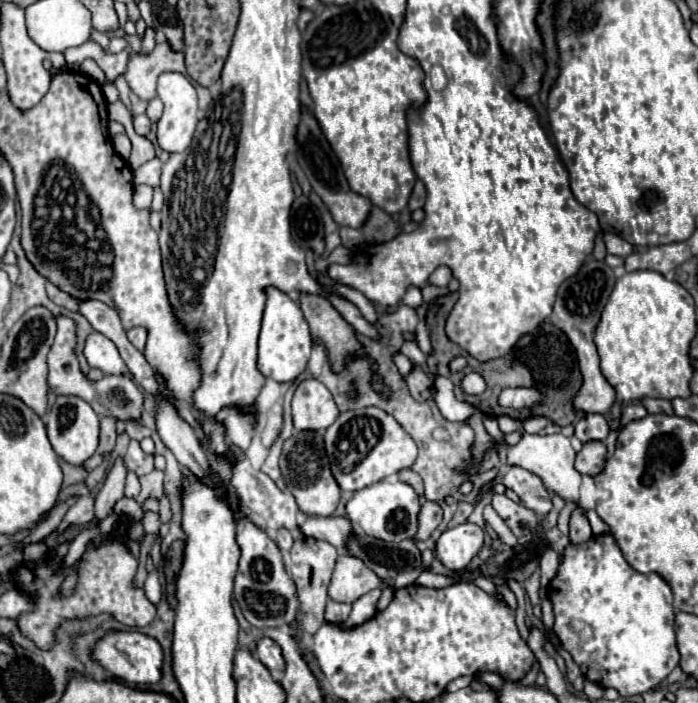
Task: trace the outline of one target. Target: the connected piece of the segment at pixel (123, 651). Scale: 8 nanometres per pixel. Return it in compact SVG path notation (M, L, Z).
M107 631L93 647L91 659L97 661L105 671L109 671L113 677L129 683L129 685L151 685L161 679L161 663L163 663L163 651L161 645L139 631Z

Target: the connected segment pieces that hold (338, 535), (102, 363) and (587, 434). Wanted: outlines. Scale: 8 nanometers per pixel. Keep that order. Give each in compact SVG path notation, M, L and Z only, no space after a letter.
M307 517L301 525L305 537L315 537L331 543L339 551L345 551L345 537L353 533L353 527L347 517Z
M101 333L89 335L87 345L85 345L85 357L91 367L101 369L103 373L111 373L111 375L129 373L125 361L121 361L117 345Z
M587 413L575 423L575 437L581 443L589 441L605 441L609 433L609 423L599 413Z

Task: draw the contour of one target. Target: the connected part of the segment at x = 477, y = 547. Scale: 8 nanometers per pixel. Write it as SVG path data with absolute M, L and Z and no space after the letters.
M469 521L443 531L435 547L439 561L453 571L465 569L471 563L471 559L481 553L483 537L483 529Z

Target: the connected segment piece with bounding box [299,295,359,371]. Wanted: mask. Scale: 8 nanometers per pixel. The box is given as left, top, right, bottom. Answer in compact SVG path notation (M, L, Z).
M301 295L299 301L303 315L311 327L313 339L321 341L327 347L333 369L339 371L343 367L343 357L359 349L353 327L345 323L345 319L323 297Z

